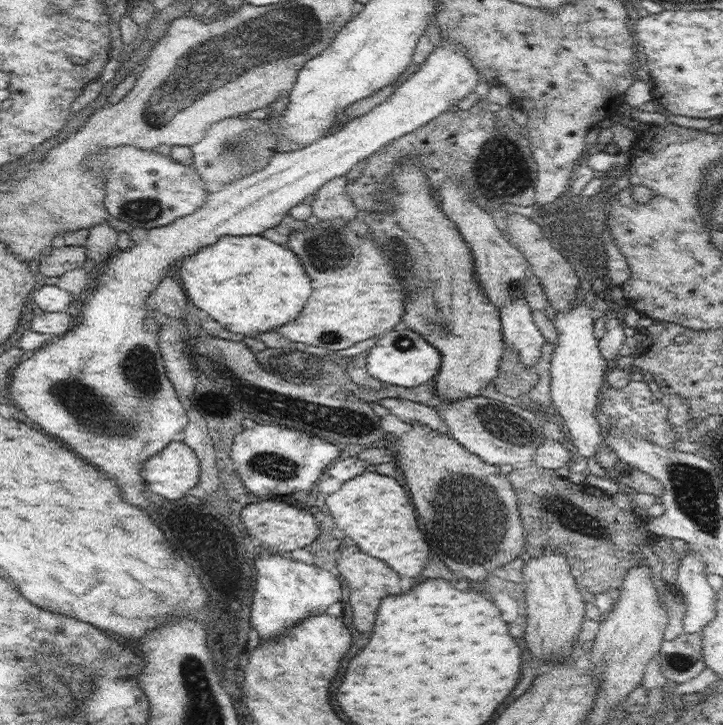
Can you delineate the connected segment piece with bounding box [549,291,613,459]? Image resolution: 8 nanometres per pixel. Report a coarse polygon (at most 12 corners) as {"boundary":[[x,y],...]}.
{"boundary":[[580,291],[558,312],[551,400],[588,459],[609,369]]}

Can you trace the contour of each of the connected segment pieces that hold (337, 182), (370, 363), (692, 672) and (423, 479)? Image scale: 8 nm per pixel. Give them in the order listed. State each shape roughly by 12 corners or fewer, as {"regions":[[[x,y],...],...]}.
{"regions":[[[344,175],[315,192],[311,210],[318,220],[356,217]],[[400,322],[371,345],[370,376],[414,388],[438,374],[438,348]],[[702,633],[664,639],[655,658],[667,685],[706,667]],[[420,422],[397,465],[426,542],[486,580],[525,551],[498,467]]]}

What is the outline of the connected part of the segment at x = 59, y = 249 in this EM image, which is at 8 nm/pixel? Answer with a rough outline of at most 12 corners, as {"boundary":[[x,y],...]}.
{"boundary":[[58,242],[41,256],[40,273],[59,277],[82,267],[84,245]]}

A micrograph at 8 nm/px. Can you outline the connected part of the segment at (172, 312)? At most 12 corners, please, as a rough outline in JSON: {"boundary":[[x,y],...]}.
{"boundary":[[166,275],[150,292],[146,312],[188,320],[190,300]]}

